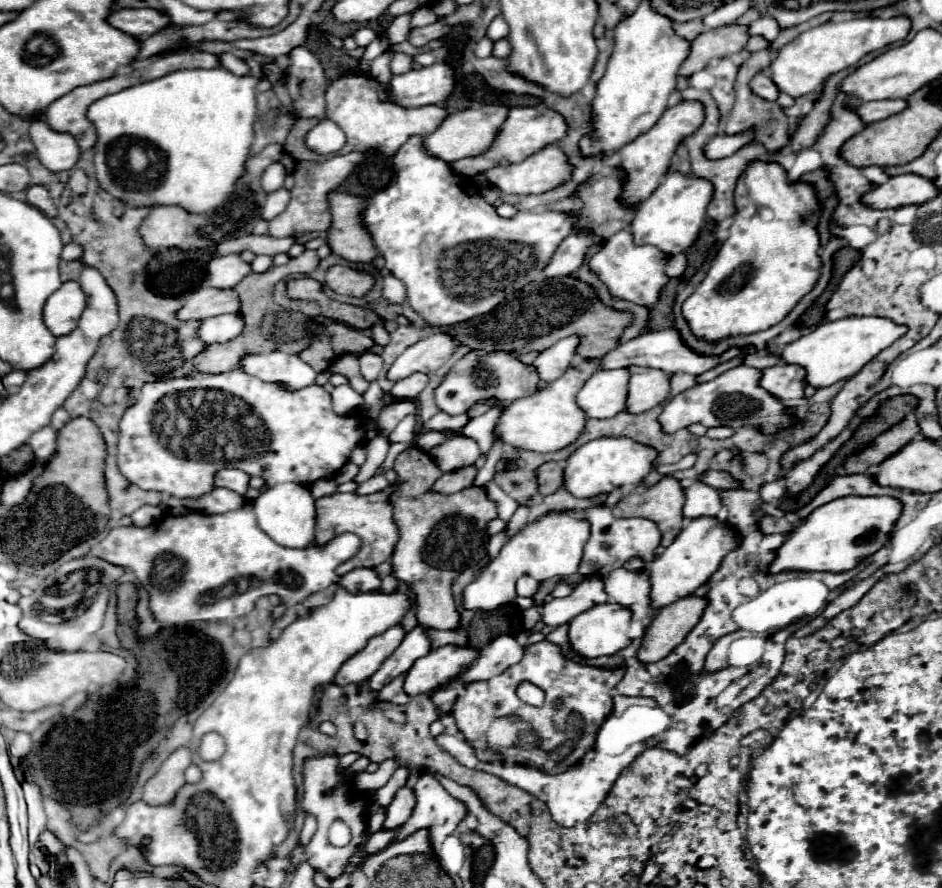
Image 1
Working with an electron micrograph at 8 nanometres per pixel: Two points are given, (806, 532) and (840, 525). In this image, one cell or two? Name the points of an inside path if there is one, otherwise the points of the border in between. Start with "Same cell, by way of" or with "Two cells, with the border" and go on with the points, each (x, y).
Same cell, by way of (823, 525)

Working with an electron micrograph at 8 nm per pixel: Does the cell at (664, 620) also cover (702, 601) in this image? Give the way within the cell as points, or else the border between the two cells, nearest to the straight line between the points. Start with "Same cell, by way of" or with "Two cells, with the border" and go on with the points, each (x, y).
Same cell, by way of (683, 618)

